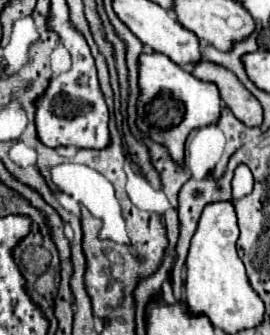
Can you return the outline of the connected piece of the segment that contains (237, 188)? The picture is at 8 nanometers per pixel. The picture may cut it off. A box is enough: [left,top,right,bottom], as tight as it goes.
[232,165,254,199]

